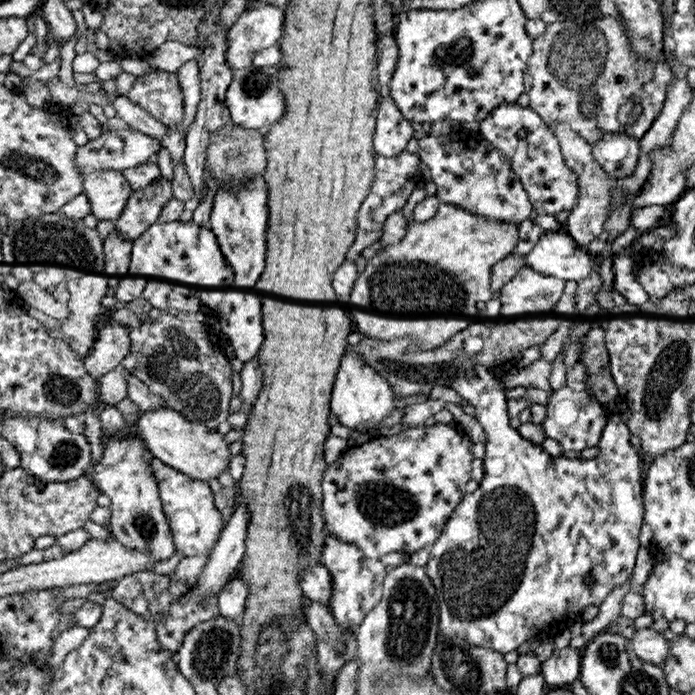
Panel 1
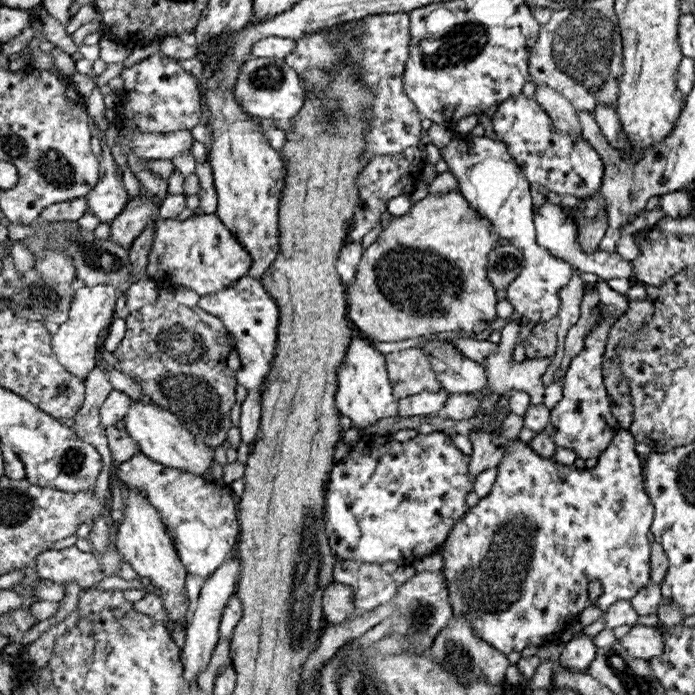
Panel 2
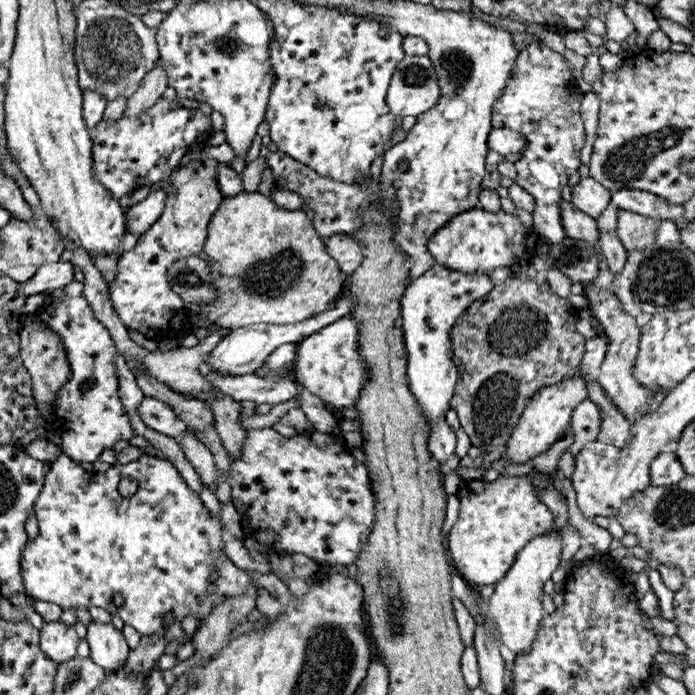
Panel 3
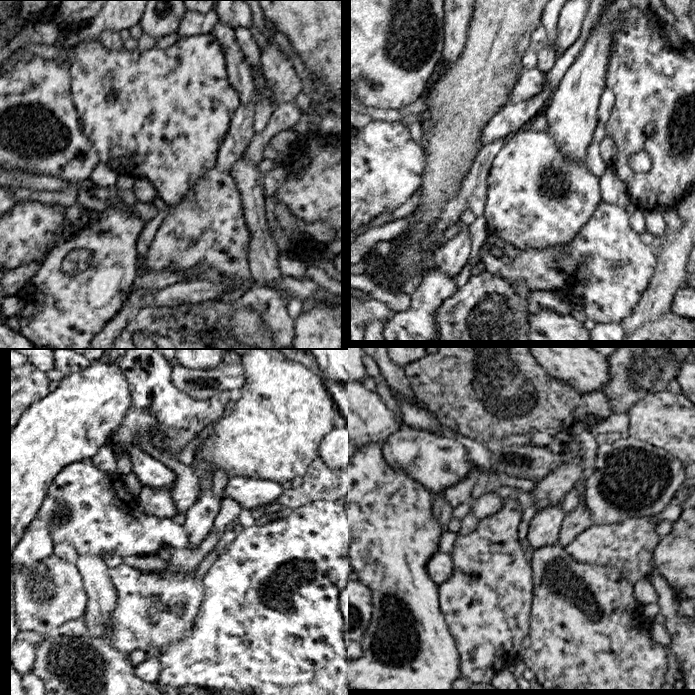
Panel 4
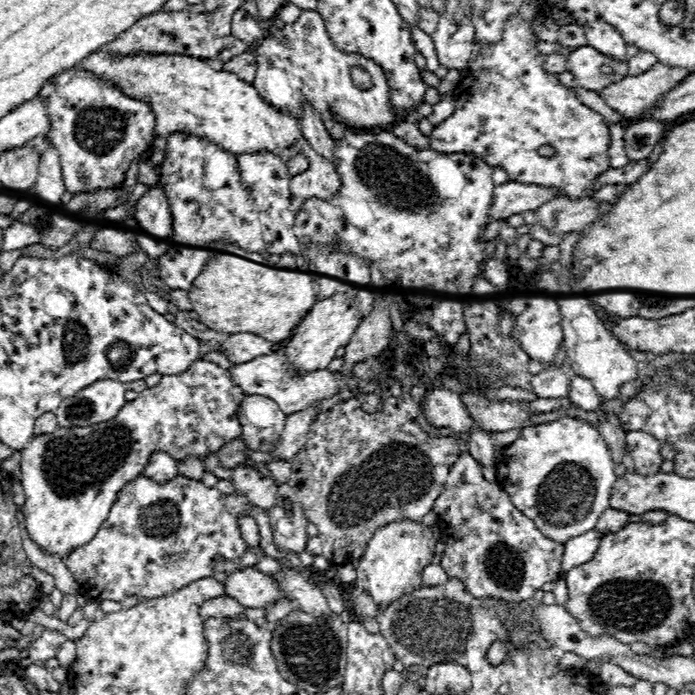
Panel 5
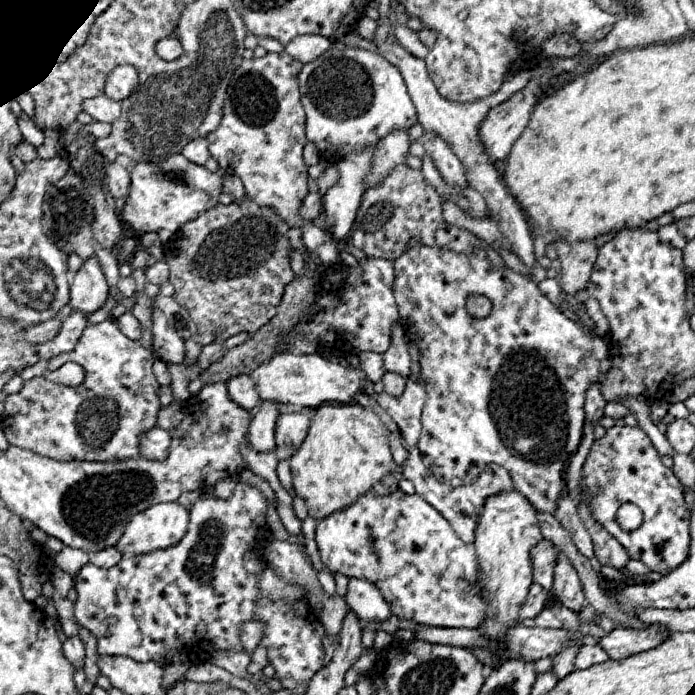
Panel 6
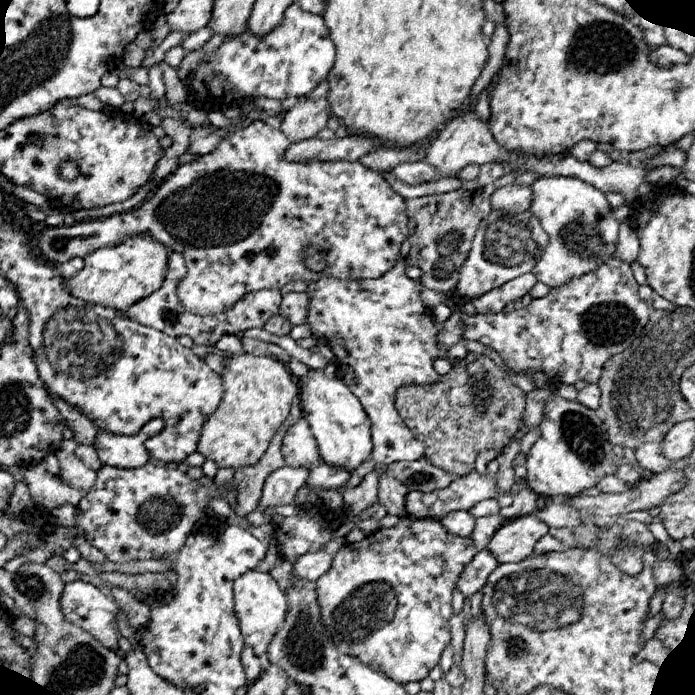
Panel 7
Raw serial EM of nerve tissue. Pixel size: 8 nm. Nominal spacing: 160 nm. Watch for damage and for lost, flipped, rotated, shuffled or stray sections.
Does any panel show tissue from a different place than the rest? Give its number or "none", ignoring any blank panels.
none

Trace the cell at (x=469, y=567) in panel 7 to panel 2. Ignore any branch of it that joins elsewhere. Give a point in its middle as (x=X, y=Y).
(x=38, y=123)

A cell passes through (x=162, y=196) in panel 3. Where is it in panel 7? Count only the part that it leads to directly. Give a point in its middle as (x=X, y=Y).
(x=120, y=450)

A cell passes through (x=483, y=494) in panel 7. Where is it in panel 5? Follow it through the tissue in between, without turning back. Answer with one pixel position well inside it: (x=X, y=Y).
(x=262, y=490)

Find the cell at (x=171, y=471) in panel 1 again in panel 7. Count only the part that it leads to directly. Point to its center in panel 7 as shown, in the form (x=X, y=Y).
(x=581, y=231)

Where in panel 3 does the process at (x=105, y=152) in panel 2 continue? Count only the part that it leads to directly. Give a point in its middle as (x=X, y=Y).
(x=589, y=197)

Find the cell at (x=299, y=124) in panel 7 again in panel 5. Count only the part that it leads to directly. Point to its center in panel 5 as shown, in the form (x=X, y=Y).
(x=562, y=214)

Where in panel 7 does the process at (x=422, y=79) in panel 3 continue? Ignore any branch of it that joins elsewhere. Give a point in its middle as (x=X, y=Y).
(x=260, y=607)

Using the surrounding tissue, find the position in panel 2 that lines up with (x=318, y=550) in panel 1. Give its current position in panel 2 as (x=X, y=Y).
(x=317, y=557)

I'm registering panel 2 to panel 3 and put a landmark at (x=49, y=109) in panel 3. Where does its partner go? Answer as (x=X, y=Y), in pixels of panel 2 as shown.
(x=649, y=99)

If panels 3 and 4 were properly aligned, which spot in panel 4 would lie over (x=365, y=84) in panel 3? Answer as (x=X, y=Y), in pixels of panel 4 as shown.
(x=322, y=608)

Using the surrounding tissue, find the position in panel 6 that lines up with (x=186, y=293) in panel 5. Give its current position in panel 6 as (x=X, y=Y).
(x=309, y=511)

